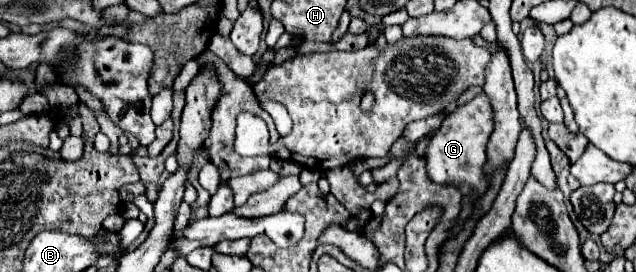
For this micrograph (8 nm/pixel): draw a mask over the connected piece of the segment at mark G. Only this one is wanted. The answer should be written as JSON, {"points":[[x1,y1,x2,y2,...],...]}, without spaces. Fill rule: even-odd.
{"points":[[484,93,476,95,472,101,456,107,456,111,448,113,442,121,442,127,434,133,428,149,426,149,426,167,428,177,436,183,454,183,462,189,464,195,468,193,484,193,488,189,488,179,484,177,484,163,486,163,486,143,494,129,492,117,492,103]]}

